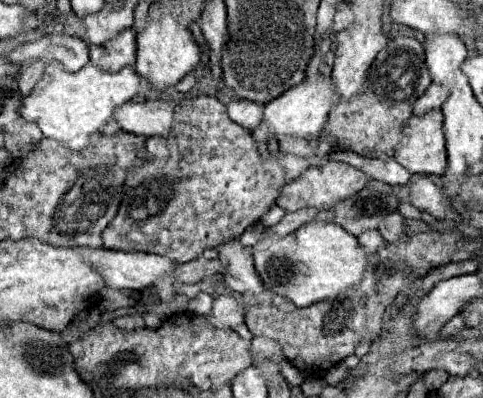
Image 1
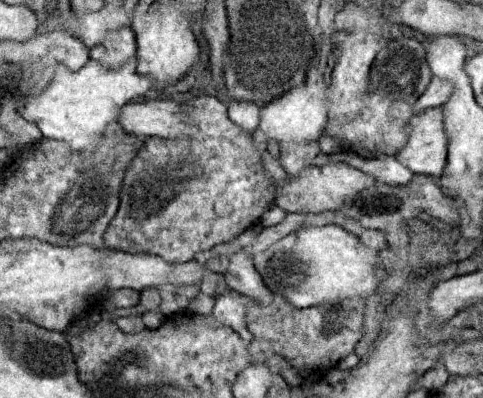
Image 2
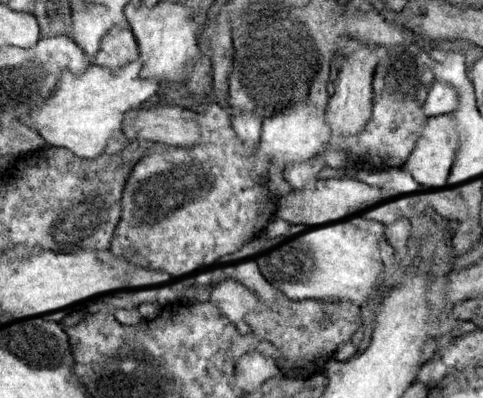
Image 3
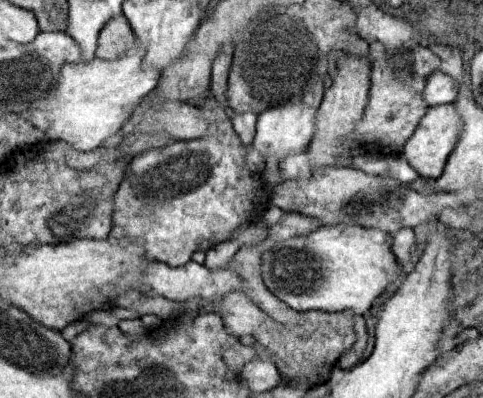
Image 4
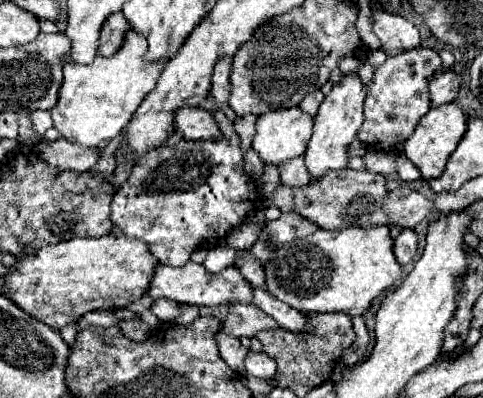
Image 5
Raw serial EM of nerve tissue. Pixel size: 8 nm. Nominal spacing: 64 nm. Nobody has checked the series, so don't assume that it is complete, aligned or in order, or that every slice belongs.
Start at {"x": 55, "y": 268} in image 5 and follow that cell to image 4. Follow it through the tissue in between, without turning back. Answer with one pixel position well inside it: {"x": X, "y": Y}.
{"x": 58, "y": 285}

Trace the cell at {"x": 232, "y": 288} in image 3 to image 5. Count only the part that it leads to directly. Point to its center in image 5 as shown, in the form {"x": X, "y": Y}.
{"x": 245, "y": 319}

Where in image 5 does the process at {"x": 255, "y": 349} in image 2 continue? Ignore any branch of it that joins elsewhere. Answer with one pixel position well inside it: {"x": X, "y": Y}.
{"x": 233, "y": 353}

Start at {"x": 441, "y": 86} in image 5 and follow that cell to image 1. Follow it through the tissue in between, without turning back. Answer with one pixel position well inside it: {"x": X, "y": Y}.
{"x": 434, "y": 99}

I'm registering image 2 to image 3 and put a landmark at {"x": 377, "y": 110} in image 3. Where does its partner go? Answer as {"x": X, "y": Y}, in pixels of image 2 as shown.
{"x": 374, "y": 100}

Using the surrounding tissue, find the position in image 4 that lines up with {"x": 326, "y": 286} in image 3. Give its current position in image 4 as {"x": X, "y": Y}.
{"x": 329, "y": 295}

